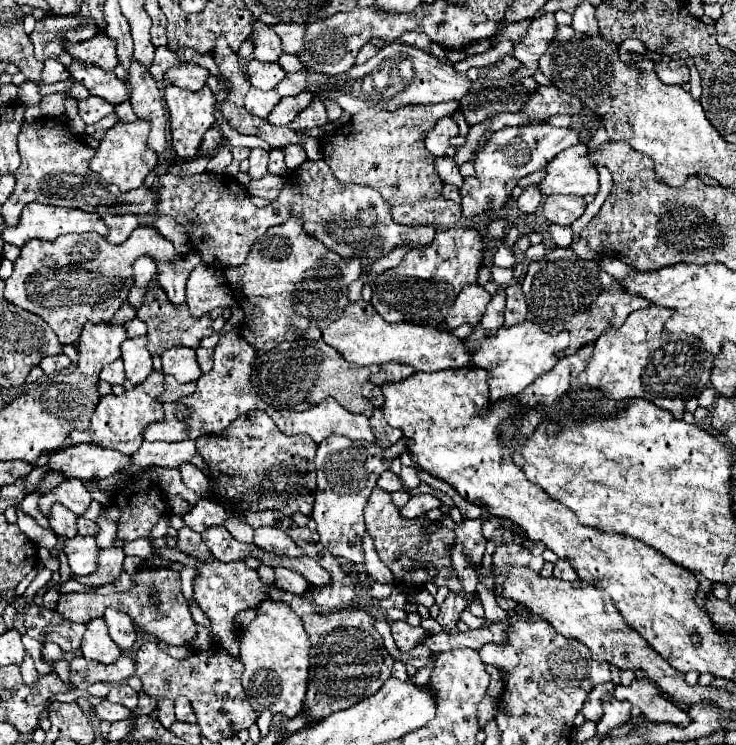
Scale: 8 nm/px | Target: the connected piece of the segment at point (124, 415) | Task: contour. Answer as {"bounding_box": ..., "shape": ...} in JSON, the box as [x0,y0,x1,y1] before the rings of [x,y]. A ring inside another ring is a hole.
{"bounding_box":[71,371,165,455],"shape":[[[153,371],[141,385],[133,387],[131,391],[123,391],[121,395],[105,395],[101,397],[93,417],[91,425],[85,431],[73,431],[71,439],[73,443],[95,443],[99,447],[111,447],[123,455],[133,455],[139,445],[143,443],[143,427],[147,427],[153,421],[161,421],[164,417],[163,405],[159,403],[159,395],[163,393],[163,379],[165,375],[161,371]]]}

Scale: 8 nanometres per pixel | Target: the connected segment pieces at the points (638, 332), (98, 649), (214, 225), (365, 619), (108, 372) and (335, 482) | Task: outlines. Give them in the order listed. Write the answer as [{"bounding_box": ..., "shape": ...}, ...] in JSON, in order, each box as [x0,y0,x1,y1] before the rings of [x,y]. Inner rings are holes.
[{"bounding_box":[573,307,711,419],"shape":[[[643,307],[639,311],[633,311],[623,327],[619,331],[607,331],[607,335],[599,337],[599,343],[595,343],[593,357],[589,365],[573,379],[573,387],[577,385],[589,385],[593,389],[605,391],[611,399],[621,401],[621,399],[631,399],[631,397],[641,397],[651,403],[655,403],[661,409],[667,409],[673,413],[675,419],[683,419],[683,409],[685,403],[693,397],[699,397],[699,393],[705,389],[709,383],[709,373],[711,373],[711,355],[699,347],[699,339],[687,339],[683,335],[667,333],[663,329],[665,319],[669,317],[667,309],[661,307]]]},{"bounding_box":[81,619,121,663],"shape":[[[93,619],[91,623],[87,623],[87,631],[83,635],[81,647],[83,647],[81,649],[83,657],[89,661],[97,661],[97,663],[115,663],[121,655],[119,647],[111,643],[109,631],[103,619]]]},{"bounding_box":[155,159,435,269],"shape":[[[323,159],[305,161],[297,171],[291,171],[285,177],[285,187],[281,189],[279,197],[263,209],[255,207],[245,187],[227,173],[205,171],[201,175],[187,177],[165,173],[159,175],[155,191],[155,213],[165,213],[183,225],[193,251],[197,251],[201,261],[213,269],[243,265],[255,239],[261,237],[269,227],[285,223],[289,217],[301,219],[305,233],[311,233],[311,237],[321,241],[327,249],[335,251],[343,259],[359,257],[363,261],[377,261],[395,247],[427,247],[435,235],[433,225],[407,227],[393,221],[391,205],[375,189],[337,181]]]},{"bounding_box":[267,583,393,721],"shape":[[[275,583],[267,585],[273,601],[285,601],[301,617],[305,633],[311,641],[311,671],[305,707],[311,709],[313,721],[327,717],[339,709],[347,709],[361,699],[377,693],[391,675],[393,659],[383,645],[383,637],[375,629],[375,619],[363,609],[347,609],[335,613],[319,613],[315,605],[301,595],[279,589]]]},{"bounding_box":[99,359,125,385],"shape":[[[117,359],[117,361],[109,363],[109,365],[105,365],[105,367],[103,367],[103,371],[99,373],[99,379],[101,379],[101,381],[107,381],[107,383],[111,383],[111,385],[115,385],[115,383],[123,385],[123,381],[125,381],[123,361],[121,361],[121,359]]]},{"bounding_box":[311,435,407,563],"shape":[[[331,435],[319,443],[319,451],[315,457],[317,469],[317,491],[315,491],[315,507],[311,517],[317,523],[317,533],[321,537],[323,547],[341,561],[363,563],[363,547],[361,539],[365,535],[363,523],[363,507],[377,485],[377,479],[383,471],[389,469],[391,461],[397,459],[403,451],[407,451],[407,439],[395,443],[395,447],[379,447],[369,441],[353,441],[343,435]]]}]

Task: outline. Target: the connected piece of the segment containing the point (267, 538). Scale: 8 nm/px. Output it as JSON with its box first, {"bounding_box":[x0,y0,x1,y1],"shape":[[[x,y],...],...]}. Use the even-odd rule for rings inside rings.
{"bounding_box":[253,527,303,557],"shape":[[[261,527],[255,529],[255,539],[253,543],[269,553],[277,553],[277,555],[287,555],[287,557],[301,557],[303,551],[299,551],[299,547],[293,545],[293,541],[279,529],[275,527]]]}

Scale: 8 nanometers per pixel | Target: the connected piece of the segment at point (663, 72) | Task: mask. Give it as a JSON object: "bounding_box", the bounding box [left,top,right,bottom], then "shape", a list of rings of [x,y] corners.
{"bounding_box":[655,59,689,85],"shape":[[[673,59],[669,63],[655,63],[655,73],[665,85],[683,85],[689,81],[689,67],[683,59]]]}

